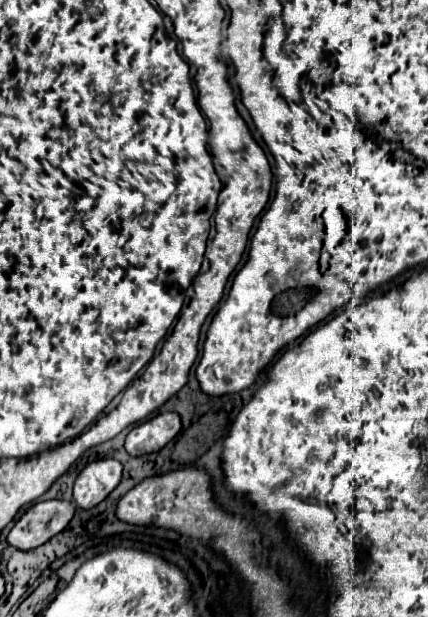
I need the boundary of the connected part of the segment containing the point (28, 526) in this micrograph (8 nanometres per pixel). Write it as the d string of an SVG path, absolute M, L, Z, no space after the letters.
M64 500L38 502L8 532L8 544L18 550L32 550L62 532L74 516L74 506Z

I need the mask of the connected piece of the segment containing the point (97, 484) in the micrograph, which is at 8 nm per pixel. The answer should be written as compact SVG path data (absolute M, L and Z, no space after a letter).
M114 458L88 464L74 482L74 502L78 508L94 508L120 484L122 464Z

